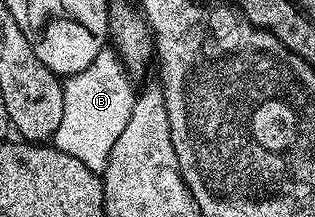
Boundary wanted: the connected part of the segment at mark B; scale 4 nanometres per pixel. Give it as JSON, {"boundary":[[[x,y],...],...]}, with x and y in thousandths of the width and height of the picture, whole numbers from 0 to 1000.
{"boundary":[[[327,212],[283,313],[222,346],[200,378],[206,507],[194,516],[194,571],[181,571],[168,668],[194,700],[219,700],[219,719],[244,719],[257,756],[324,806],[346,700],[359,700],[359,664],[371,664],[371,627],[384,627],[397,571],[410,571],[410,516],[422,516],[435,415],[416,401],[416,359],[362,212]]]}

